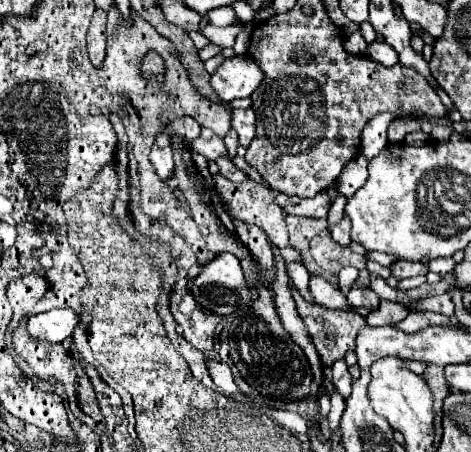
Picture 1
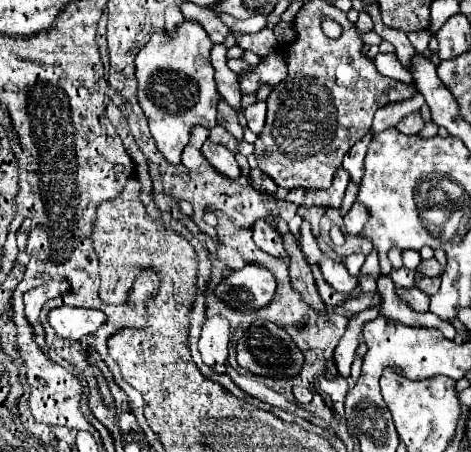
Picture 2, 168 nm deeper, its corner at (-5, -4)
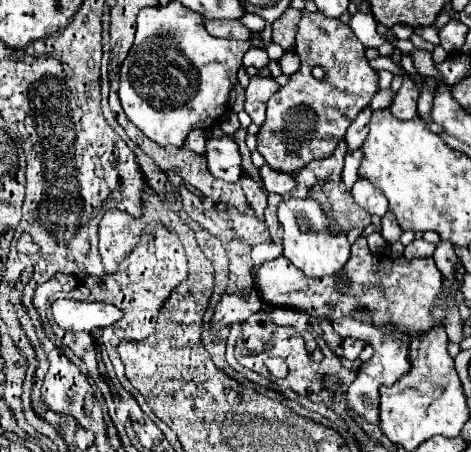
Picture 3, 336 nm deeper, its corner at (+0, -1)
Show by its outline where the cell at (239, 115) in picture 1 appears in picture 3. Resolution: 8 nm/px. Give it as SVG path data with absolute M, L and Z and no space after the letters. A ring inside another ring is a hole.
M252 78L248 88L246 88L246 104L244 110L248 112L248 116L252 118L252 122L256 126L264 124L264 116L266 116L266 102L268 98L280 88L280 84L276 84L272 78Z

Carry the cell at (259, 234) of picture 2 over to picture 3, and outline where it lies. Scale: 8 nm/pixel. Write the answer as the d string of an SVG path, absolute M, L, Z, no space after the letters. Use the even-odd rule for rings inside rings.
M242 176L242 190L246 194L248 206L254 210L258 220L264 220L264 210L266 210L266 196L268 192L260 188L250 176Z

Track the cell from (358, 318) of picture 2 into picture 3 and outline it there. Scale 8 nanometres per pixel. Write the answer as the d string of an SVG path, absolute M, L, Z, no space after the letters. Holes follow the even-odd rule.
M344 338L344 340L342 340L342 346L340 346L340 348L342 348L342 358L346 358L346 360L356 360L364 346L366 346L366 342L364 342L364 340Z

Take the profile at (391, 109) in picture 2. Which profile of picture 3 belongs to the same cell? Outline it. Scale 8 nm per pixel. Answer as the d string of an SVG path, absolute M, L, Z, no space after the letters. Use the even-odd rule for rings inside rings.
M380 88L380 92L376 94L376 98L372 98L372 112L378 112L378 110L384 110L384 108L390 108L392 106L392 100L394 100L394 94L392 88Z

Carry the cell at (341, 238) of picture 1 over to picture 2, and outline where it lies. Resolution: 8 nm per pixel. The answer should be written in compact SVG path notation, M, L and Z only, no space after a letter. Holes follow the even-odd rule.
M353 203L351 211L345 215L345 233L347 235L357 235L361 233L363 225L365 225L365 217L369 217L369 213L365 213L365 209L361 209L361 205Z

